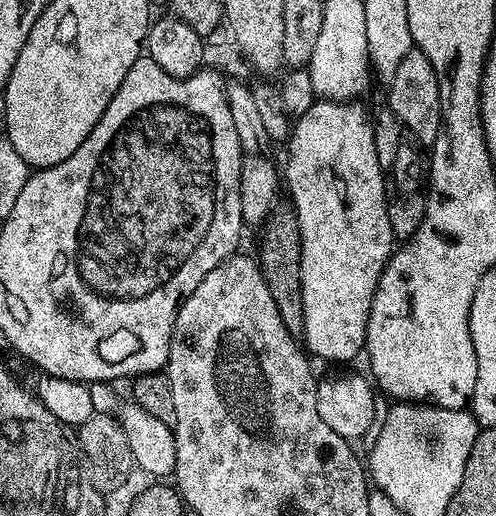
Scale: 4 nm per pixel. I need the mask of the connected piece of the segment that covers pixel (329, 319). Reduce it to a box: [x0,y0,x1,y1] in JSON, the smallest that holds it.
[285,99,396,361]

